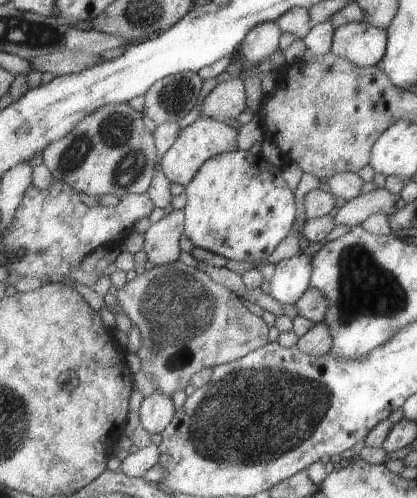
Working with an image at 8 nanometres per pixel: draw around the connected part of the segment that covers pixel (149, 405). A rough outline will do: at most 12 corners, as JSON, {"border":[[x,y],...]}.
{"border":[[155,392],[140,407],[140,427],[163,431],[176,415],[170,396]]}

